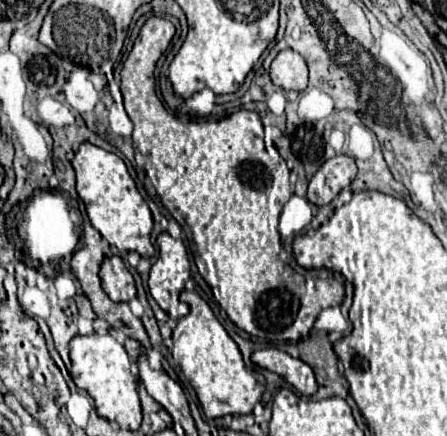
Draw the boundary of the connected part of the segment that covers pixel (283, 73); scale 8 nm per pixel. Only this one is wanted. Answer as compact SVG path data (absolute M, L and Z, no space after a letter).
M291 49L279 51L279 55L271 63L269 75L271 75L271 81L277 87L283 87L285 91L305 91L307 89L309 75L307 75L305 59Z

